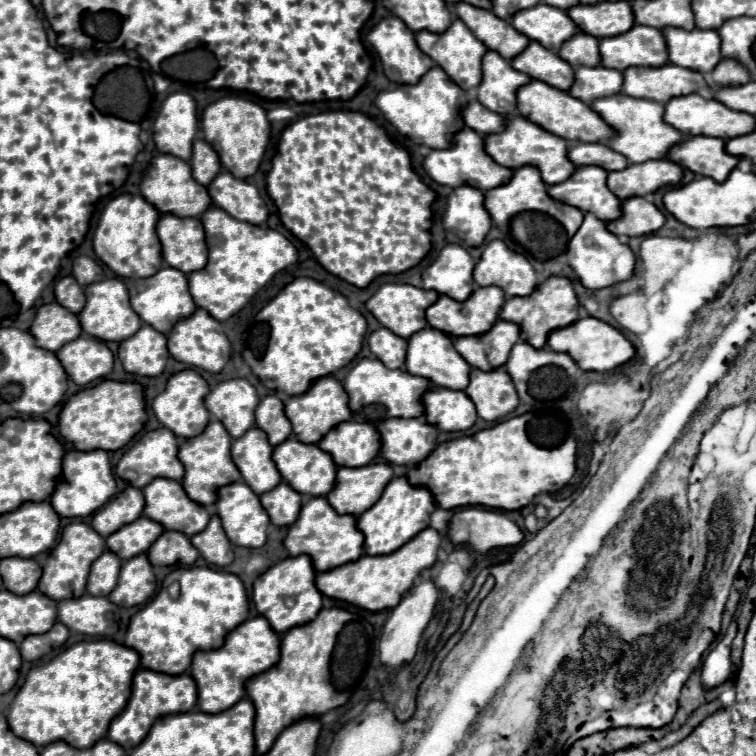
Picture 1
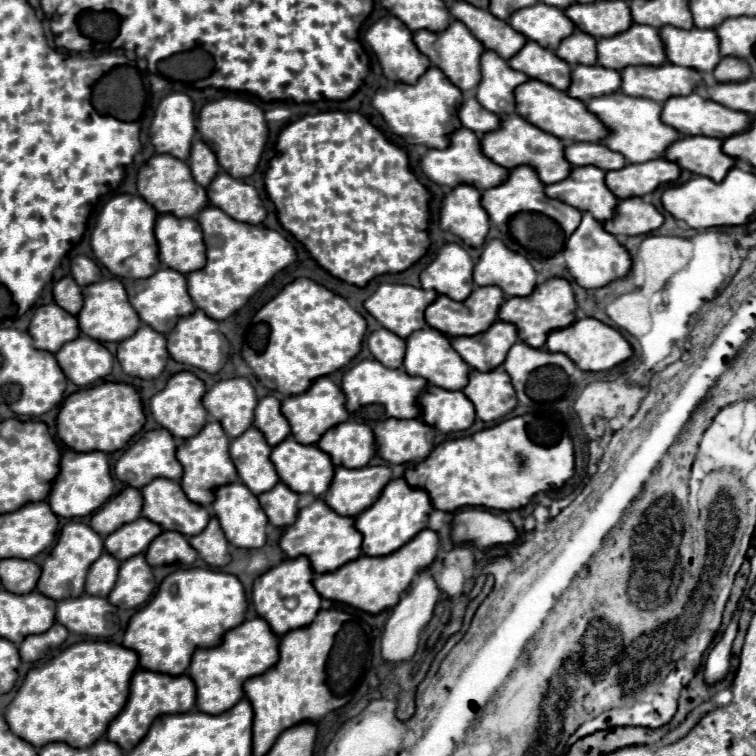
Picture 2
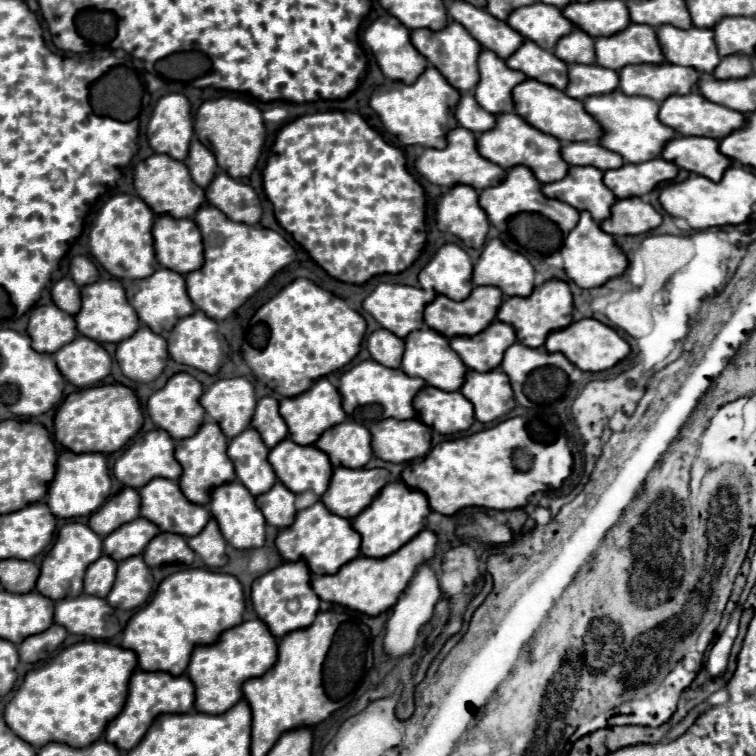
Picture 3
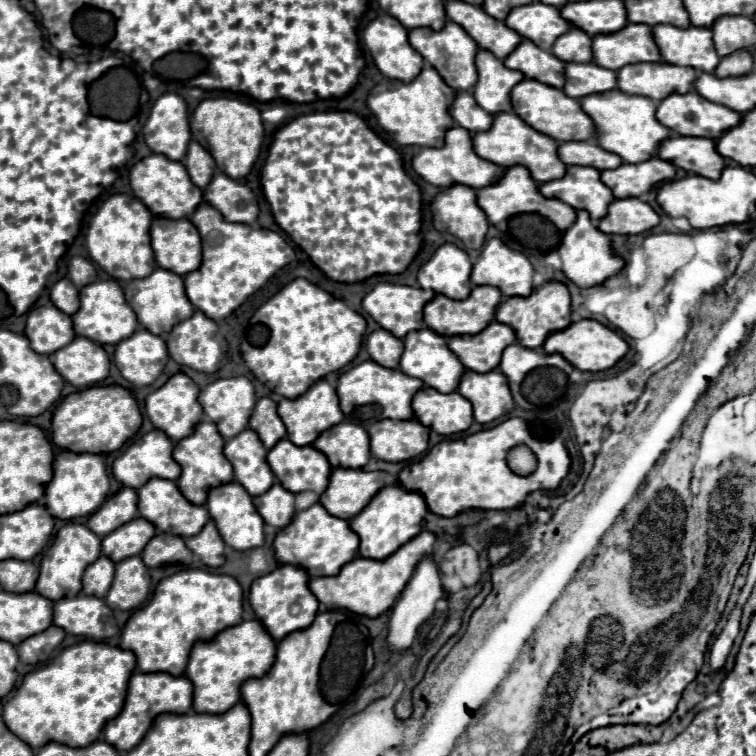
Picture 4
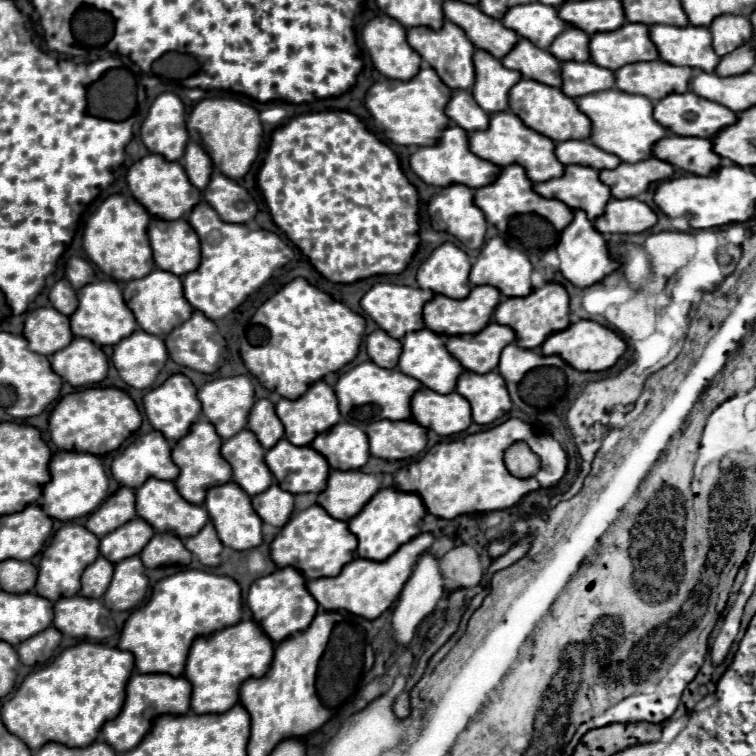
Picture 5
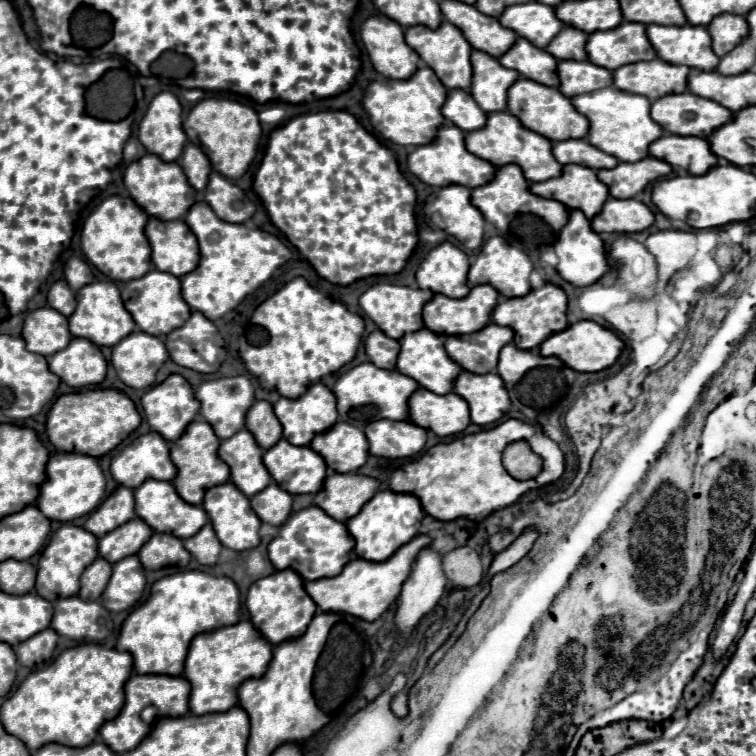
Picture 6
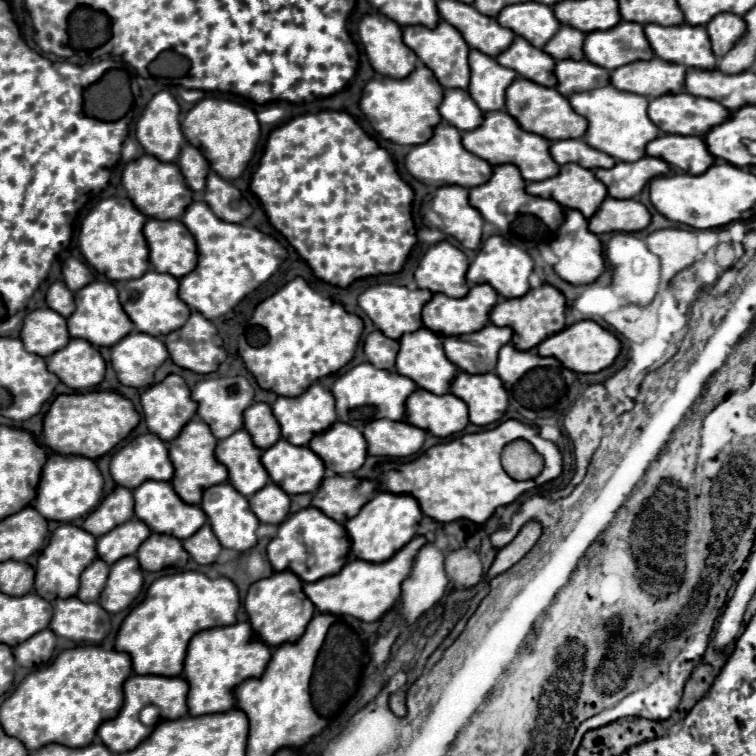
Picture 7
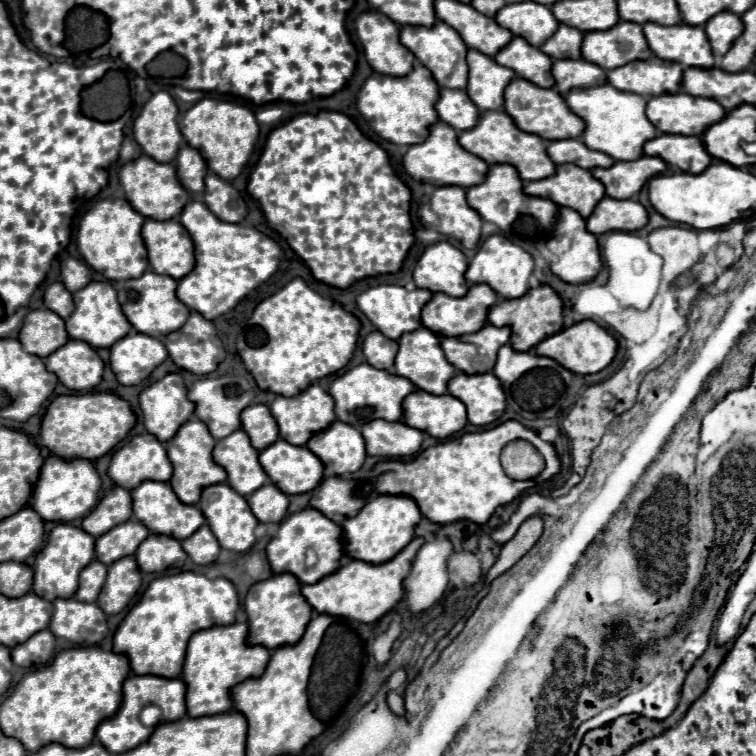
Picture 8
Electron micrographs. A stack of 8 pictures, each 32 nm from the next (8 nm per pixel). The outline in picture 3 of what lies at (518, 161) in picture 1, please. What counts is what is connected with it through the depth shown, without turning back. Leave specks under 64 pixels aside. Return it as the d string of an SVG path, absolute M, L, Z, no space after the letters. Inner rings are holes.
M500 114L496 126L478 138L478 152L506 170L520 164L528 166L542 184L562 180L570 168L568 164L564 164L564 160L560 160L560 140L540 132L538 128L532 128L518 114Z

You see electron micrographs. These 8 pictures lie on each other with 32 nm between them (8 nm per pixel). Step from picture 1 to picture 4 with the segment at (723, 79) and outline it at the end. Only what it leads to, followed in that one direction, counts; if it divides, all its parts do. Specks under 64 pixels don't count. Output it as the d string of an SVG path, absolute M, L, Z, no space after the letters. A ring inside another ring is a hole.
M746 50L724 56L714 70L716 76L746 76L750 72L752 72L752 56Z

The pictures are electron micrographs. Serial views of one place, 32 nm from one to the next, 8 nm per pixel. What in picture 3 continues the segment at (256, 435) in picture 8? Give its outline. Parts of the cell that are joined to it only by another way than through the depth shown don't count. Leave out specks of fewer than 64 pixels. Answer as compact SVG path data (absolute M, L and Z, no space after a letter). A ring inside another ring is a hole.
M266 396L258 400L256 412L252 418L252 428L256 428L262 434L262 440L268 448L274 448L280 440L288 436L288 426L284 418L278 412L278 400L272 396Z

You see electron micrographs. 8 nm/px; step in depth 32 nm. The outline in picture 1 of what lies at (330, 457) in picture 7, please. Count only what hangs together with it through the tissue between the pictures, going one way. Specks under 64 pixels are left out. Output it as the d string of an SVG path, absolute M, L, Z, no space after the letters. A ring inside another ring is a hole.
M342 422L332 428L318 444L324 452L330 452L338 466L366 466L380 452L380 434L374 424L368 422Z

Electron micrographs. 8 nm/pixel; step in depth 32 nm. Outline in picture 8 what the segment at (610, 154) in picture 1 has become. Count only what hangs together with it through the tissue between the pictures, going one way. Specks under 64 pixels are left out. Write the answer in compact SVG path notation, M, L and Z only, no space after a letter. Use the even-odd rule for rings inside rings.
M580 138L548 142L546 150L548 150L548 156L556 164L572 162L572 164L576 164L580 168L586 168L586 170L592 170L592 168L610 168L614 164L614 158L610 158L604 152L590 150Z

